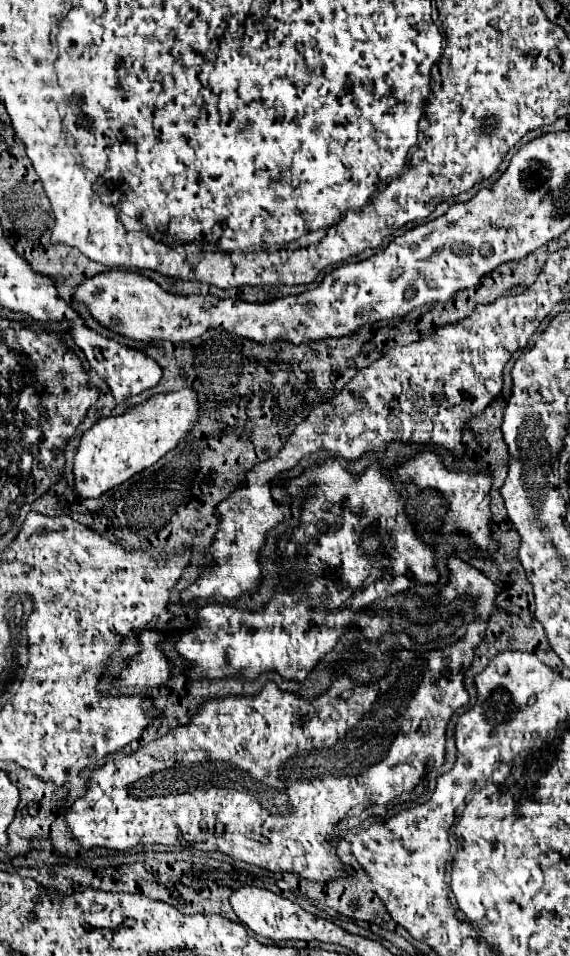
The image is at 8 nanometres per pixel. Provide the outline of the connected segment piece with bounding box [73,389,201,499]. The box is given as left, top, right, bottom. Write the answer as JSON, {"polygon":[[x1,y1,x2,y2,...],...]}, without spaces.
{"polygon":[[191,389,173,393,157,393,147,401,131,407,123,415,103,417,81,437,75,453,75,489,81,497,97,499,105,491,121,485,135,473,157,463,163,455,173,451,199,419,199,395]]}

